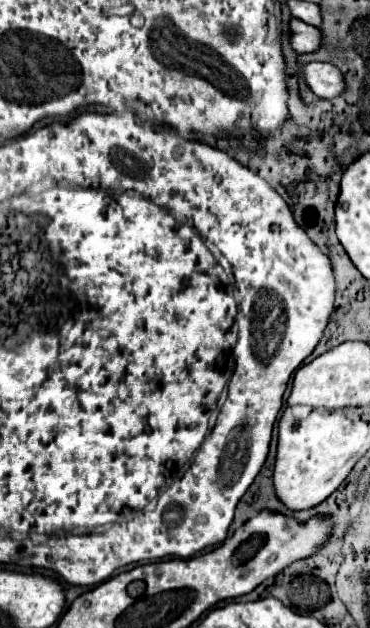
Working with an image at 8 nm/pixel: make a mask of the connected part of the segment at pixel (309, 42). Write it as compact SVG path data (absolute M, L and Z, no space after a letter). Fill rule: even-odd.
M291 19L289 29L291 29L291 47L297 53L313 53L319 49L321 33L317 27L301 23L299 19Z

